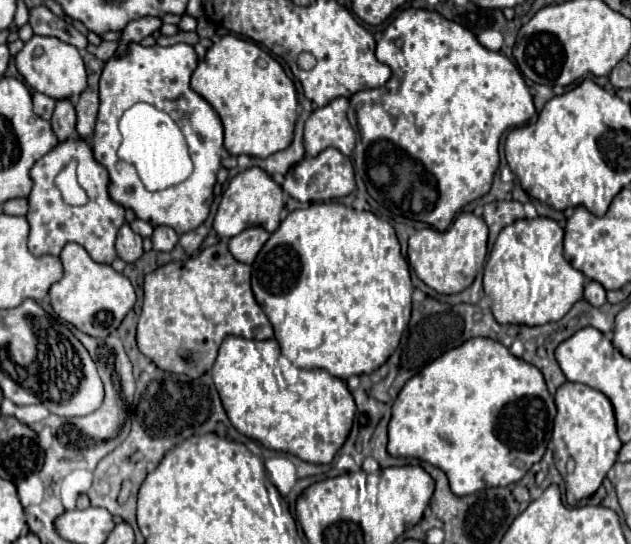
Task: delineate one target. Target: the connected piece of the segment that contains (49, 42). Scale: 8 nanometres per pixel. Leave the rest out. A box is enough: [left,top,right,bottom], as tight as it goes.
[16,36,86,100]

